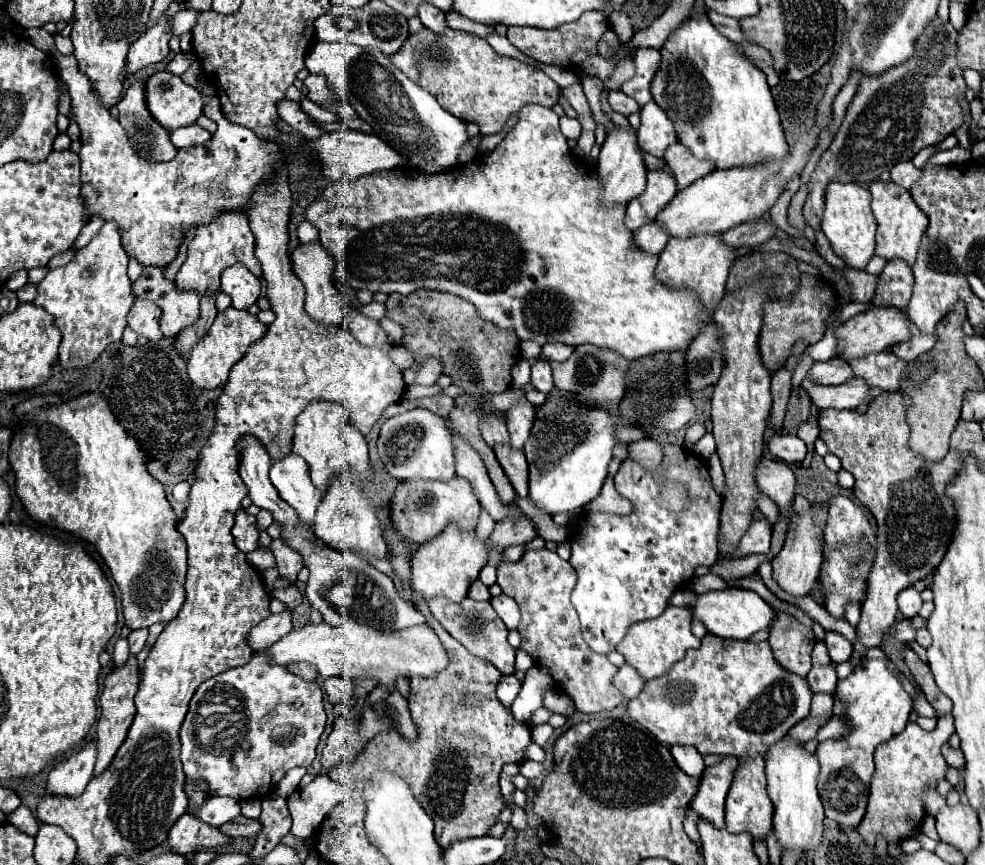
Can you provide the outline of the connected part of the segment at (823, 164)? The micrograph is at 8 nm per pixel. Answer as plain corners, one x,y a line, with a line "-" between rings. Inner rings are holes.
938,16
920,34
910,60
896,64
880,76
868,76
860,82
846,118
834,136
830,148
822,154
810,182
802,216
814,230
820,228
824,192
830,182
864,182
878,180
884,170
894,164
912,160
922,148
938,144
962,124
962,108
956,100
958,92
966,92
962,70
956,62
958,30

